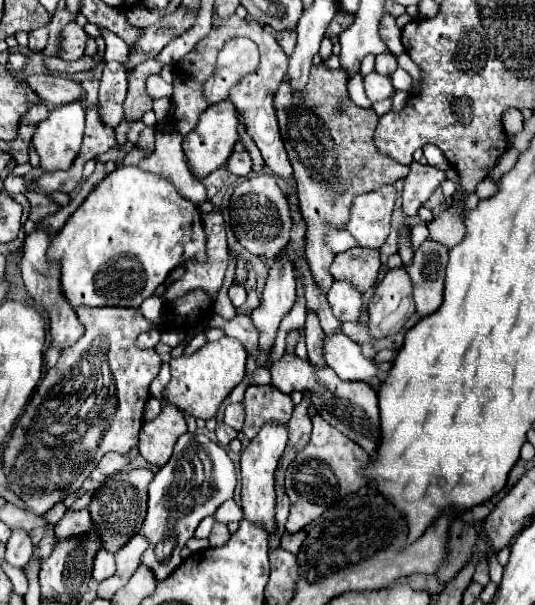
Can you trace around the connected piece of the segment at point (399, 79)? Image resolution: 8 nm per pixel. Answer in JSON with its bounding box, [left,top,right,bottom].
[392,68,412,92]

